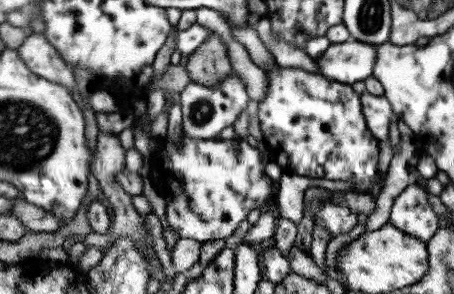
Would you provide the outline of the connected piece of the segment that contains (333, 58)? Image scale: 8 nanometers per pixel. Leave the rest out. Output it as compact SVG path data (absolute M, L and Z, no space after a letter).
M349 38L339 43L330 43L322 57L314 59L318 74L331 81L354 84L371 76L377 58L377 45L358 42Z

